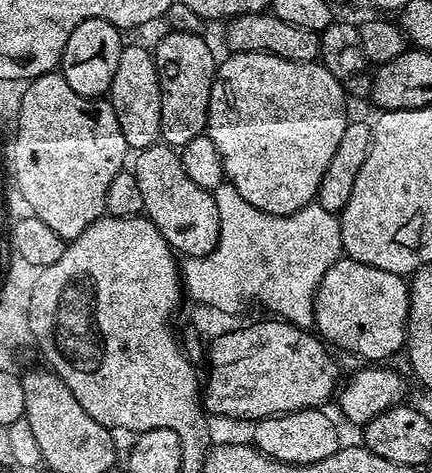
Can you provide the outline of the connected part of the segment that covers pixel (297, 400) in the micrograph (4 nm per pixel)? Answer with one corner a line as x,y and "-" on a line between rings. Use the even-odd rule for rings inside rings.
274,317
263,323
250,323
235,331
226,331
208,343
210,376
204,379
204,406
211,416
223,415
226,419
267,419
288,411
322,409
335,398
340,387
338,363
329,355
327,344
317,334

